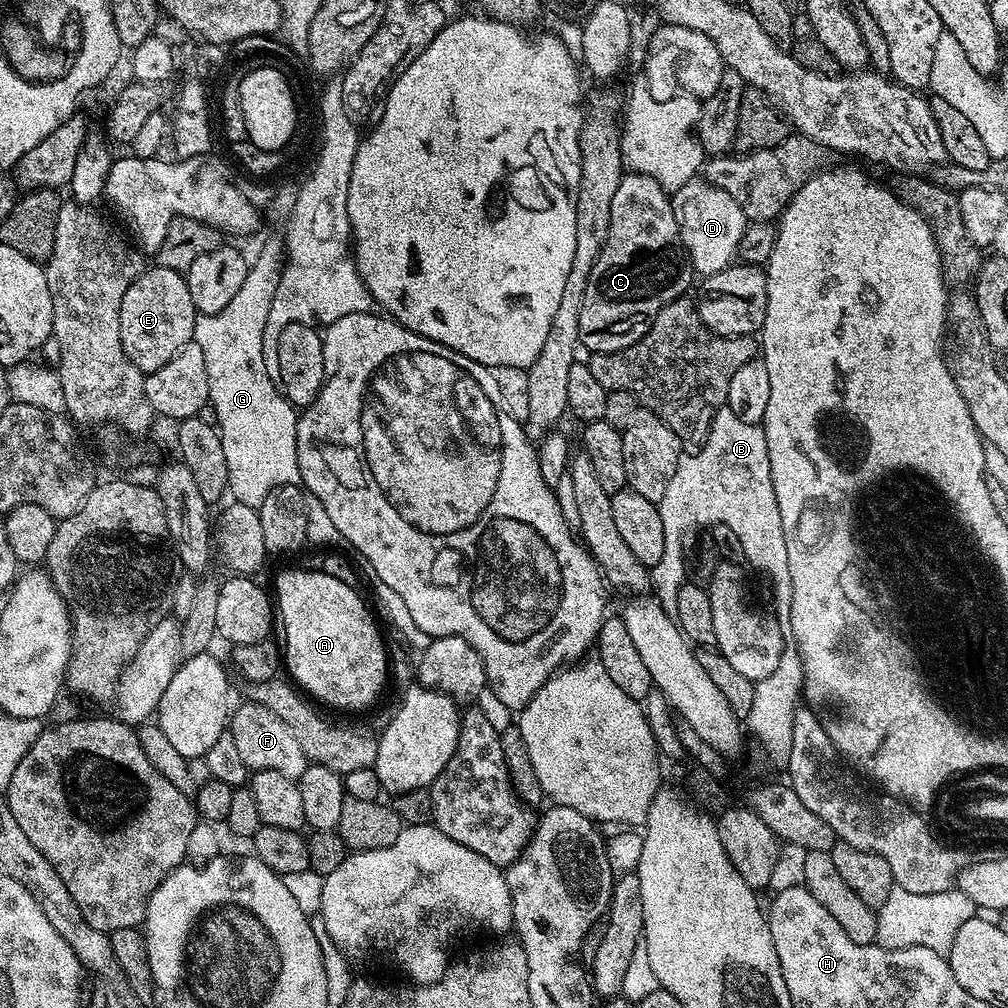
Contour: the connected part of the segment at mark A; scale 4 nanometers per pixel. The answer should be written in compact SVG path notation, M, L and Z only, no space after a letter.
M288 568L276 576L274 600L278 605L279 623L280 620L284 623L282 656L286 668L292 671L291 679L313 701L332 708L345 708L348 712L370 707L388 680L388 652L384 649L380 628L360 594L357 589L346 586L346 582L338 582L338 578L330 578L330 574L319 570L307 572L304 568Z

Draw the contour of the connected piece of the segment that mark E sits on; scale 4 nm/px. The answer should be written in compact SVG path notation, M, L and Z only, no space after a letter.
M149 267L122 294L120 337L124 356L145 374L166 366L182 346L193 343L197 315L187 279L174 270Z

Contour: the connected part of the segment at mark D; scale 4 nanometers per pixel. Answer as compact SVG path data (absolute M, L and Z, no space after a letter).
M693 178L675 189L671 197L672 207L676 209L676 221L680 227L680 237L684 250L697 273L704 272L705 277L720 272L733 263L732 255L744 236L746 217L742 206L718 186L708 183L704 178Z

